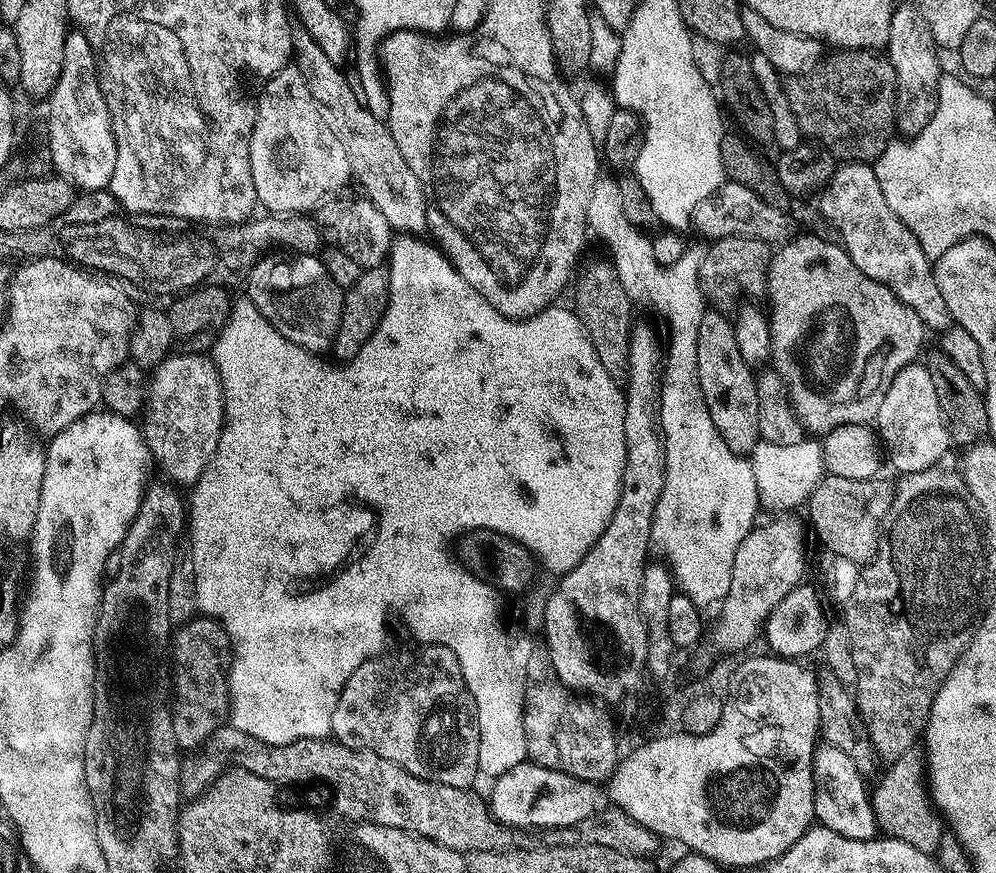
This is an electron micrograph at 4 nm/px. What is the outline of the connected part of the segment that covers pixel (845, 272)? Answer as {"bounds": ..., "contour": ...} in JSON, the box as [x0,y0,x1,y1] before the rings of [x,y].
{"bounds":[766,236,926,434],"contour":[[[798,236],[781,243],[773,251],[772,261],[768,264],[766,315],[770,326],[770,342],[772,343],[771,367],[782,378],[788,391],[788,401],[791,402],[796,417],[800,419],[800,423],[809,433],[827,434],[838,426],[846,426],[847,423],[867,425],[869,422],[875,421],[878,406],[882,406],[882,398],[886,398],[886,390],[890,390],[890,382],[894,382],[894,374],[898,374],[898,370],[902,370],[919,357],[916,355],[919,354],[920,347],[924,344],[924,335],[926,335],[924,323],[920,321],[918,314],[914,314],[914,310],[907,308],[889,288],[874,282],[874,278],[862,274],[862,270],[858,270],[858,266],[854,266],[854,262],[839,243],[833,242],[831,244],[830,241],[823,240],[820,236]]]}

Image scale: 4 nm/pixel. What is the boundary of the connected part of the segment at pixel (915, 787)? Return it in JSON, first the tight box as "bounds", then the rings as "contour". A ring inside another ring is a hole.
{"bounds":[870,747,946,854],"contour":[[[919,747],[906,750],[902,758],[891,761],[887,765],[884,777],[873,787],[870,792],[872,809],[876,815],[877,829],[884,836],[893,836],[914,850],[922,850],[934,854],[942,847],[940,840],[946,836],[946,824],[938,815],[926,783],[926,756]]]}

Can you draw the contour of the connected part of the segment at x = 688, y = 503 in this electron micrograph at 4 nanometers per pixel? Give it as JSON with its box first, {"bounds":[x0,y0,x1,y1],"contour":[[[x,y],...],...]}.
{"bounds":[588,174,761,606],"contour":[[[608,174],[601,175],[594,186],[588,226],[591,235],[596,235],[608,247],[607,255],[618,276],[652,276],[652,284],[648,284],[648,288],[652,288],[652,296],[660,296],[660,300],[668,304],[668,311],[663,315],[668,322],[668,340],[666,336],[666,357],[660,385],[660,429],[666,446],[666,482],[662,486],[662,498],[658,498],[658,506],[654,510],[651,547],[660,551],[659,559],[672,573],[675,587],[683,595],[701,606],[719,605],[730,590],[735,551],[752,532],[758,520],[756,512],[761,511],[761,506],[750,460],[734,454],[734,450],[722,442],[722,434],[718,434],[718,426],[714,426],[714,418],[710,418],[710,410],[706,410],[702,386],[698,382],[698,326],[702,326],[706,303],[702,290],[696,292],[696,287],[700,285],[700,270],[708,247],[702,242],[691,243],[677,265],[665,267],[660,264],[654,253],[653,239],[626,218],[619,183],[611,180]]]}

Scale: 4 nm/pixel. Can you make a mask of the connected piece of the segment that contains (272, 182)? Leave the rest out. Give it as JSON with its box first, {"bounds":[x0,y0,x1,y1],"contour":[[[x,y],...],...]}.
{"bounds":[250,66,352,214],"contour":[[[295,66],[278,70],[278,74],[274,74],[274,78],[270,78],[270,82],[266,82],[260,91],[260,98],[256,101],[254,130],[250,134],[250,170],[254,174],[254,190],[259,207],[272,214],[311,213],[352,176],[342,142],[338,142],[334,130],[330,130],[324,109],[314,94],[310,94],[306,78],[302,78],[300,69]]]}

